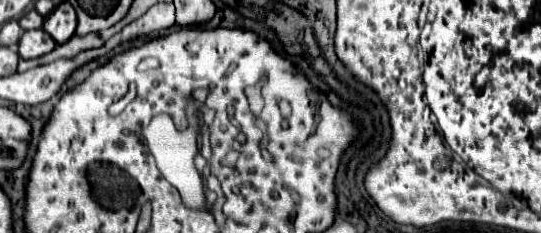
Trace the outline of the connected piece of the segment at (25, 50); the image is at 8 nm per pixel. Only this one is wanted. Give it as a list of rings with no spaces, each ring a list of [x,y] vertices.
[[[27,30],[23,34],[23,38],[19,40],[19,56],[23,60],[31,60],[31,58],[39,58],[43,54],[49,54],[53,48],[57,46],[57,42],[45,32],[45,30]]]

